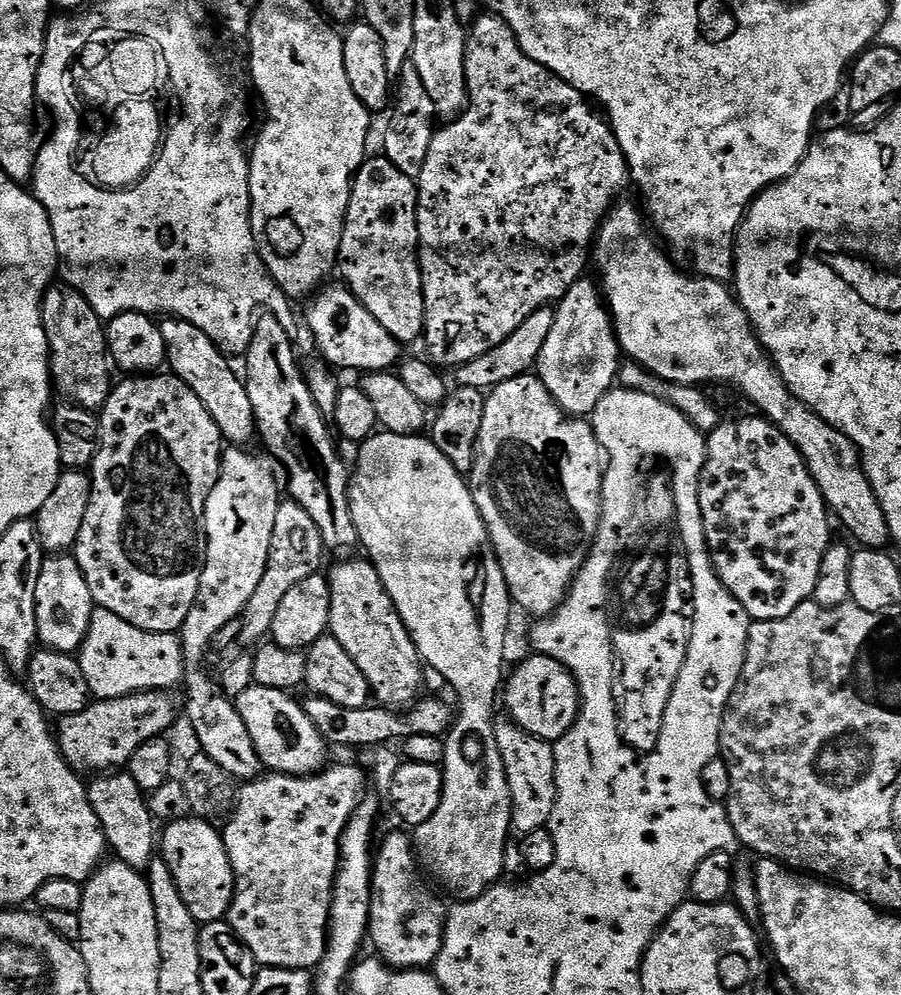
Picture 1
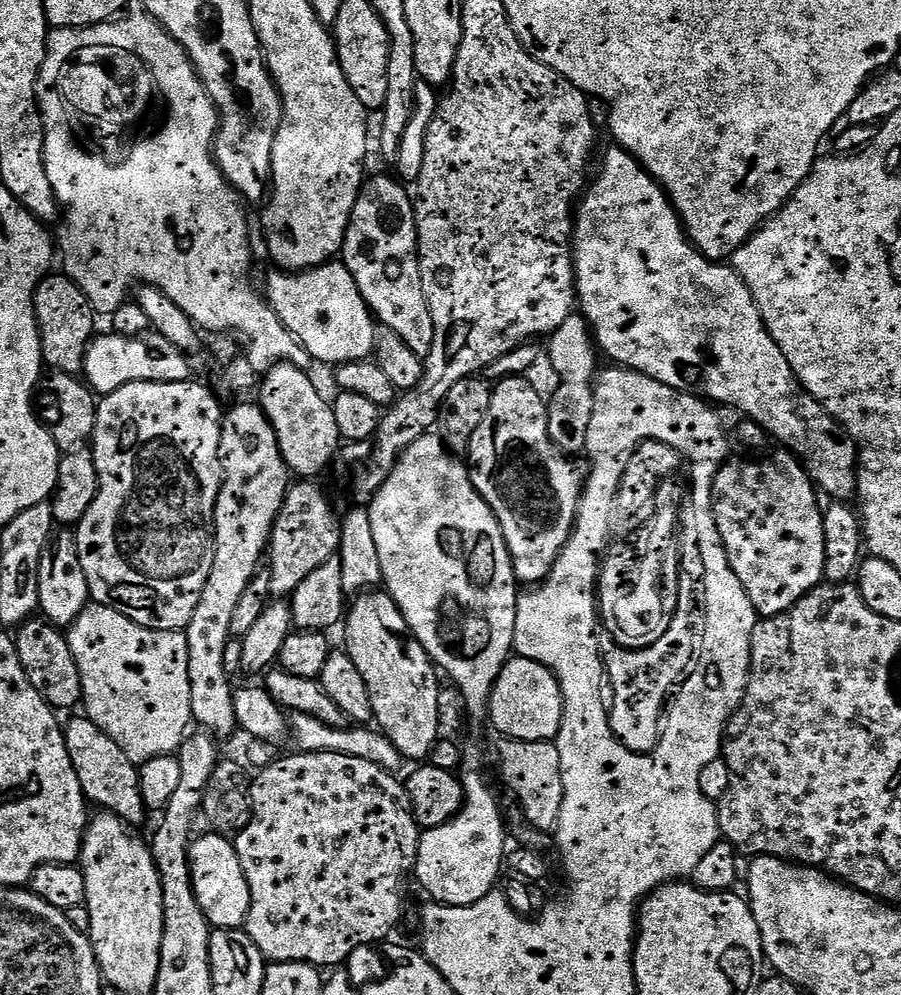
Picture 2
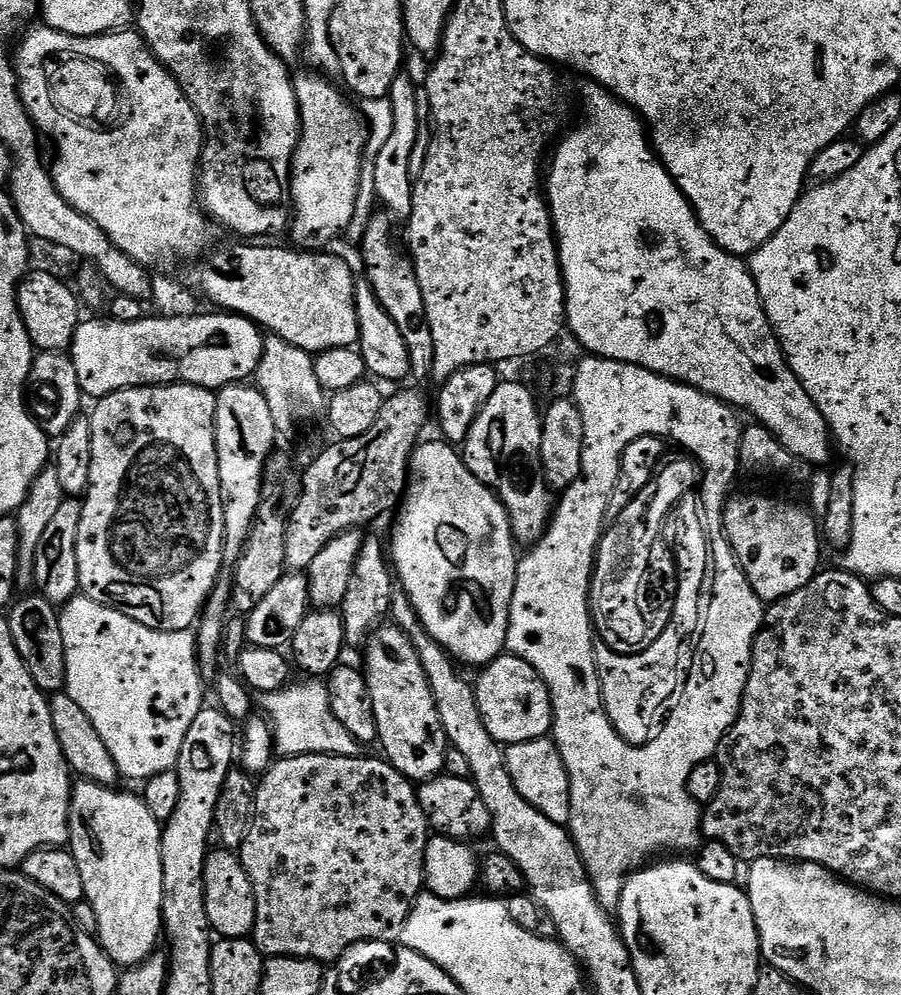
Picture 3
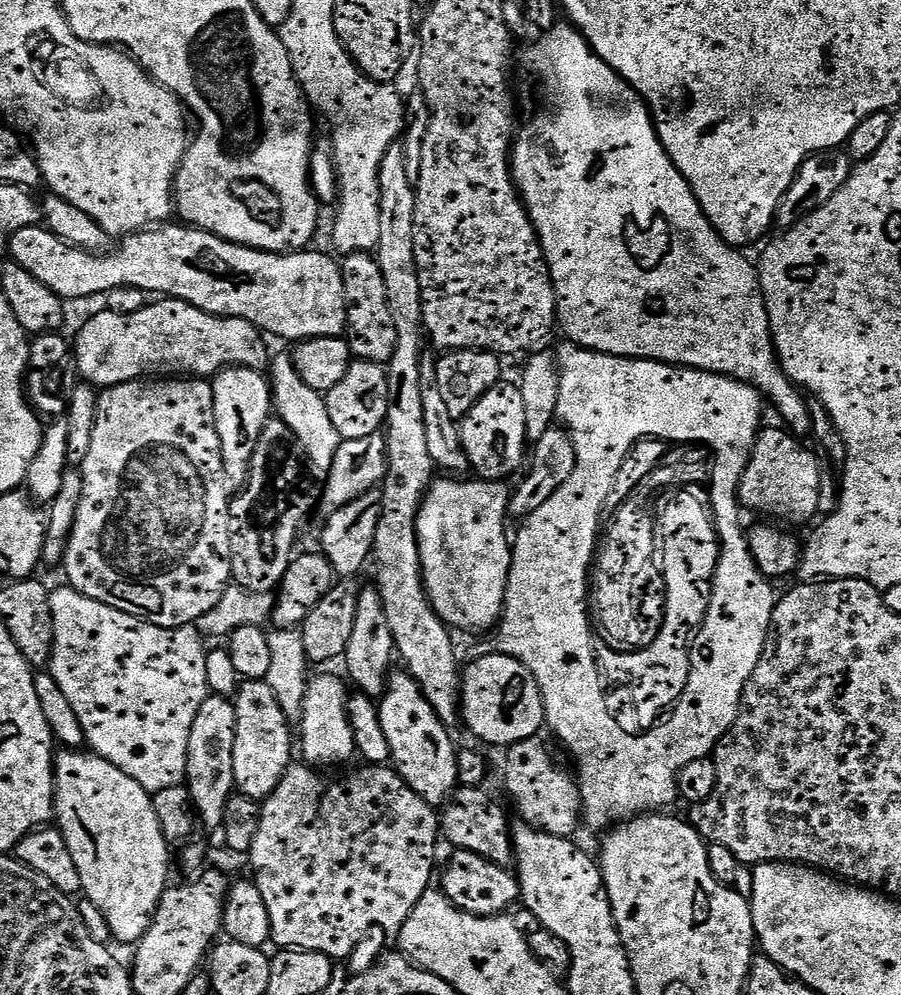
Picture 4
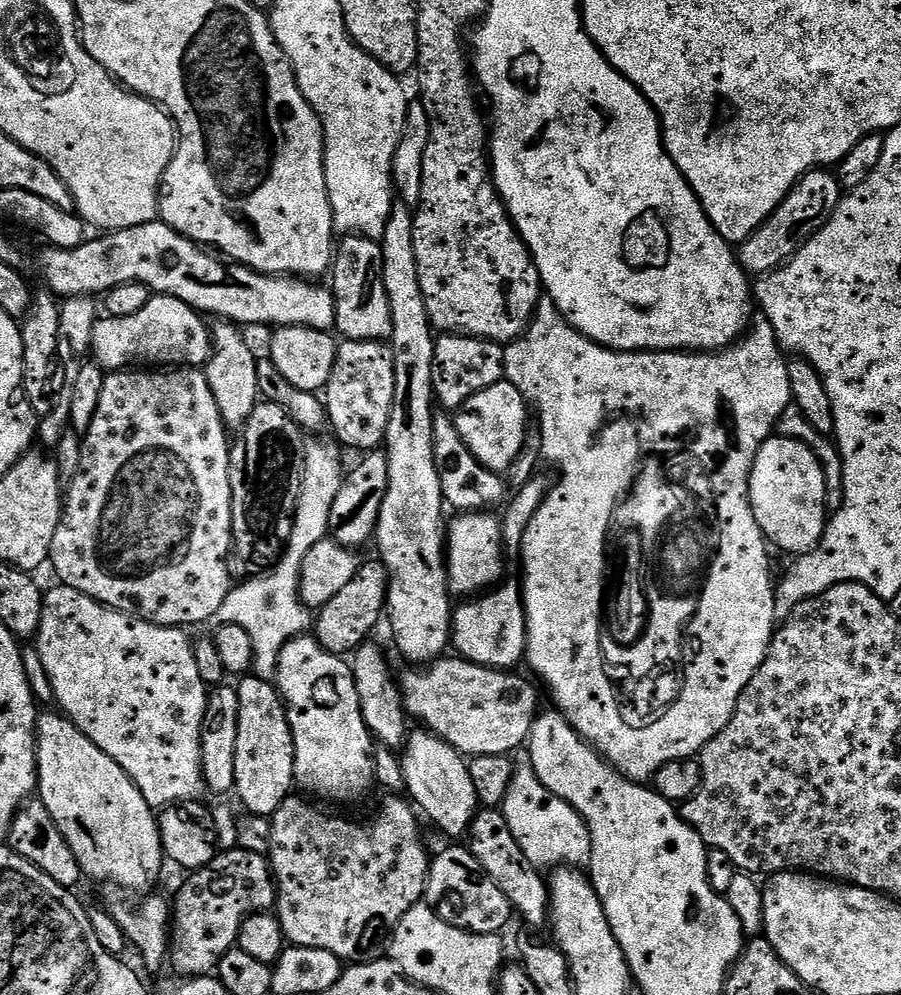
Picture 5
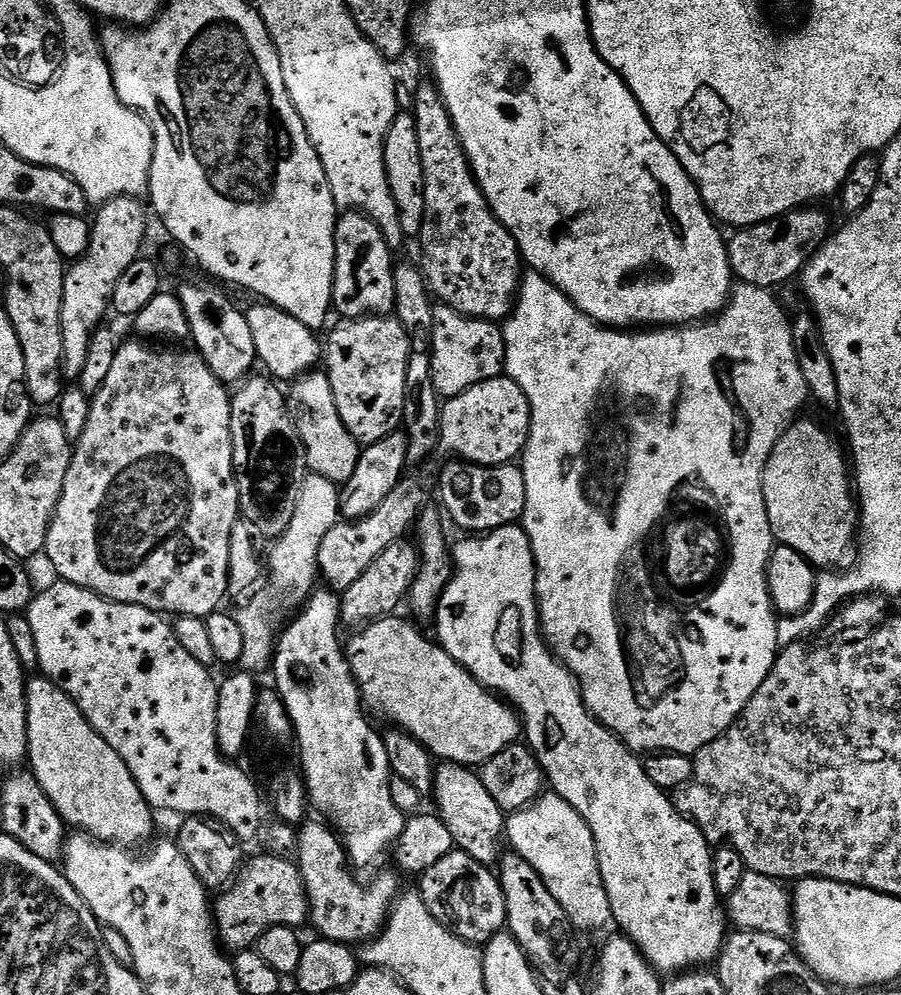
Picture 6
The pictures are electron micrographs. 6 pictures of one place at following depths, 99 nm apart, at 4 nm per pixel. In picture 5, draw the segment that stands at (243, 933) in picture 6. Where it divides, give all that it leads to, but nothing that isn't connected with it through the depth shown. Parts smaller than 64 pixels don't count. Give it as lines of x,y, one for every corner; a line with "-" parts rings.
232,846
229,852
217,851
216,857
204,868
195,869
192,876
180,888
174,900
174,927
170,932
170,968
181,977
207,976
219,969
222,958
237,947
242,922
250,916
267,913
276,907
276,880
272,877
272,865
265,853
251,852

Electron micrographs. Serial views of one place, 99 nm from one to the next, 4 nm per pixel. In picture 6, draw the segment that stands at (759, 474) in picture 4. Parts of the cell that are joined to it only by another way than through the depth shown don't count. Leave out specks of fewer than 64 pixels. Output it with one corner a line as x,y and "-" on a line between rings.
797,419
787,428
774,446
764,467
764,501
770,518
772,535
783,547
802,554
802,558
820,570
840,566
848,547
858,536
858,504
854,499
854,484
850,479
850,464
845,449
820,424

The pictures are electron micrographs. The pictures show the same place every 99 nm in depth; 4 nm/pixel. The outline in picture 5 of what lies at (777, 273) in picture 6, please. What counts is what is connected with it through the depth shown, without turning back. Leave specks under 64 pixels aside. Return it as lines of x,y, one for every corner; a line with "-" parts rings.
823,167
812,169
792,187
790,194
786,194
786,198
776,207
774,214
770,214
770,218
766,218
766,222
762,222
762,226
758,226
758,230
754,230
754,234
750,234
750,238
746,238
744,243
739,245
740,265
744,267
745,272
756,278
775,272
777,268
787,264
788,259
813,234
822,230
822,226
826,226
826,222
840,205
841,199
839,175

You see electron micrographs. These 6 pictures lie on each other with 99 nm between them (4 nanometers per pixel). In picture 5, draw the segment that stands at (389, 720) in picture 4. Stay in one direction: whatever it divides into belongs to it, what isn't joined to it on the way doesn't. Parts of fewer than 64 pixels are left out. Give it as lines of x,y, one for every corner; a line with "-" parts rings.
427,730
419,731
409,731
400,756
407,795
411,803
425,817
428,815
446,835
467,837
480,804
478,794
474,794
468,760
455,748
451,748
442,737

